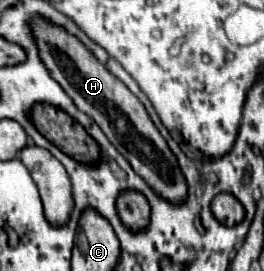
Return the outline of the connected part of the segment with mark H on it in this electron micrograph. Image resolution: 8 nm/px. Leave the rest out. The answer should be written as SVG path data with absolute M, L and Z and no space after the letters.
M43 18L33 20L33 34L39 46L41 60L49 68L51 76L71 96L75 106L85 112L103 130L109 142L129 160L133 170L167 202L183 204L187 200L187 180L177 170L177 158L169 150L165 138L151 122L143 104L129 92L129 88L117 80L75 36L67 34Z

